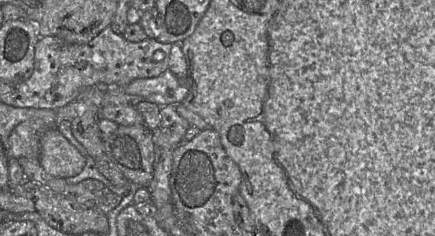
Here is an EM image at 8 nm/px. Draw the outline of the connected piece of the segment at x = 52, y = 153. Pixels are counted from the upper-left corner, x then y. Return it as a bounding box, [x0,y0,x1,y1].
[39,128,86,178]

